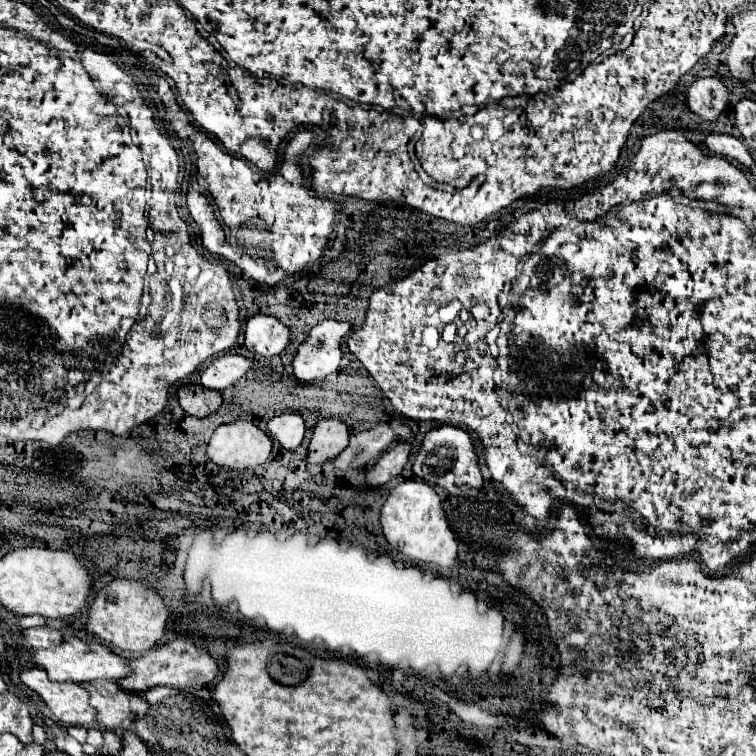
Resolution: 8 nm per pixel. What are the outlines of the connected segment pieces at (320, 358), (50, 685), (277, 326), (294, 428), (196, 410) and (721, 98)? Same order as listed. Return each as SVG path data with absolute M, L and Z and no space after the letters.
M320 321L314 325L292 359L292 379L300 385L318 383L338 371L342 351L340 341L352 329L350 323Z
M28 669L20 673L20 681L32 689L46 707L52 711L52 719L68 725L84 727L96 721L96 711L88 705L88 693L78 683L56 683L46 677L42 669Z
M248 315L244 347L260 357L272 357L286 349L290 343L290 329L278 319L268 315Z
M282 413L268 421L268 431L284 449L294 451L302 443L306 427L298 413Z
M182 385L178 389L178 403L188 415L202 419L216 413L216 409L222 405L222 395L200 385Z
M696 79L686 95L686 105L704 121L716 121L728 103L728 89L720 79Z

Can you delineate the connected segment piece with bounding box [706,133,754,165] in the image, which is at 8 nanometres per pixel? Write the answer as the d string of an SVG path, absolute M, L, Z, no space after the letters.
M712 133L706 137L706 147L712 155L724 155L730 159L736 159L740 165L754 165L748 149L744 147L742 141L738 141L732 135L718 135Z

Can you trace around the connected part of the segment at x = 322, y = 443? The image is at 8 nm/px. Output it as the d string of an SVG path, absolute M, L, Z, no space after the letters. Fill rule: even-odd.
M320 419L312 429L312 439L308 447L308 463L322 465L334 459L348 445L350 431L346 423L338 419Z

